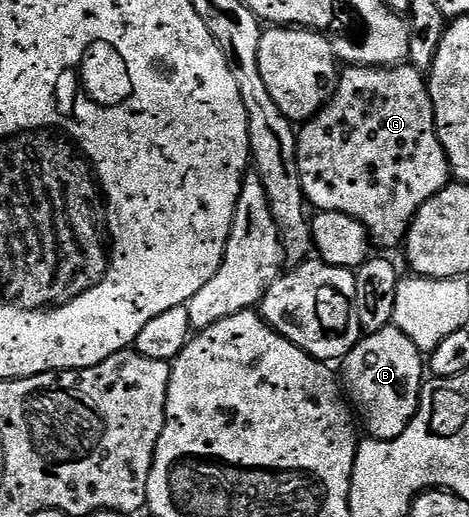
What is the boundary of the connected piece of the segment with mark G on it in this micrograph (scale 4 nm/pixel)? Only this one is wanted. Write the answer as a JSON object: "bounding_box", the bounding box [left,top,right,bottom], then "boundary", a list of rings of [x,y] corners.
{"bounding_box":[296,63,452,249],"boundary":[[[410,63],[392,65],[390,67],[376,67],[374,65],[353,65],[344,68],[338,74],[335,88],[331,90],[330,97],[323,104],[323,108],[314,117],[302,122],[298,126],[296,141],[296,169],[300,173],[303,194],[307,196],[307,204],[312,210],[328,213],[337,211],[341,215],[349,215],[357,219],[367,228],[367,234],[371,236],[372,242],[383,249],[391,249],[394,245],[402,246],[407,239],[407,232],[417,215],[417,211],[433,195],[437,195],[452,180],[451,165],[447,161],[445,151],[439,142],[439,136],[435,130],[435,112],[431,96],[427,90],[424,74]]]}

